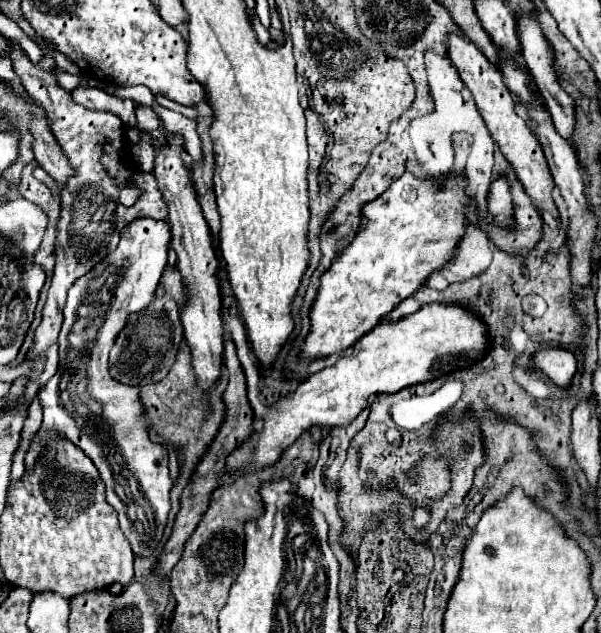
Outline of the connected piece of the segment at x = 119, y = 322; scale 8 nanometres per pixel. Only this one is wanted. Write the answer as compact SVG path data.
M136 219L124 231L120 233L118 247L102 259L88 275L80 277L68 291L68 301L64 307L64 325L60 331L60 367L56 375L46 383L46 387L40 391L42 409L44 409L44 423L32 441L31 448L27 452L25 474L29 475L34 468L36 457L41 453L41 439L44 439L52 431L62 431L68 435L68 439L78 445L98 467L102 481L106 483L106 501L114 507L118 513L120 529L128 537L132 551L140 557L150 555L156 549L156 543L160 541L168 511L170 511L170 471L168 471L168 451L152 443L148 439L146 421L138 415L142 415L142 403L138 395L138 387L128 387L122 383L116 383L112 375L108 375L108 353L112 349L112 343L116 341L116 335L124 329L124 323L128 317L136 311L142 311L148 307L148 303L154 297L154 291L158 287L162 269L168 261L168 245L170 245L170 223L168 221L154 221L154 219Z

